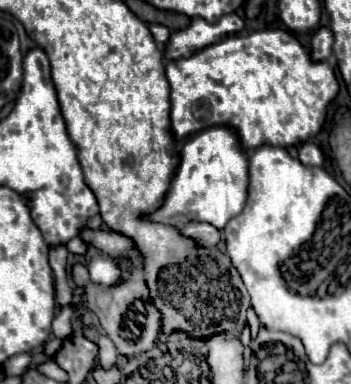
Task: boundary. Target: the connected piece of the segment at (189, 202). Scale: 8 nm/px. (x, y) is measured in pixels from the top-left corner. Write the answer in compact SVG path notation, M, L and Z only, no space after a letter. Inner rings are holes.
M208 127L192 135L180 149L180 163L172 177L170 189L158 209L146 213L144 219L164 225L184 225L190 221L210 223L218 229L242 211L248 189L246 153L238 145L238 137L230 127Z

